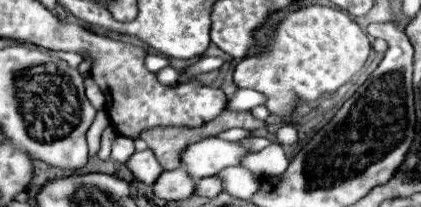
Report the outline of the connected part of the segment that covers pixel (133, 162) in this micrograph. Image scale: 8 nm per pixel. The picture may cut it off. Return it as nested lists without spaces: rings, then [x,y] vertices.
[[[145,150],[145,152],[135,152],[131,156],[131,160],[127,162],[129,170],[135,174],[137,180],[145,182],[145,184],[153,184],[153,180],[157,180],[157,176],[163,172],[161,164],[157,162],[155,154],[151,150]]]

